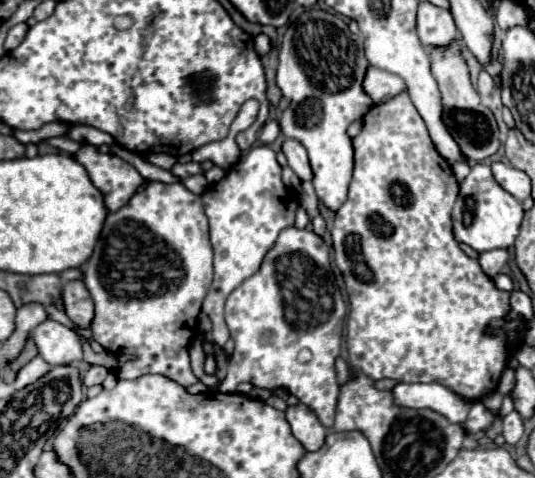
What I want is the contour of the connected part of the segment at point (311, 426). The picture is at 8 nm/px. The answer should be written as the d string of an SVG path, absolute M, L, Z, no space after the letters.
M303 403L295 407L287 407L287 421L293 429L293 435L299 439L299 443L305 447L305 451L317 451L325 437L327 437L327 427L321 425L319 417Z

